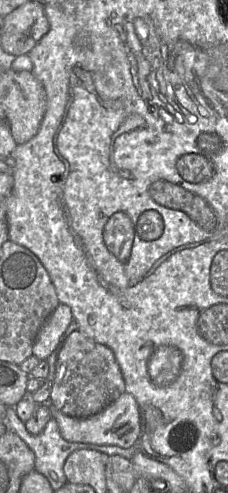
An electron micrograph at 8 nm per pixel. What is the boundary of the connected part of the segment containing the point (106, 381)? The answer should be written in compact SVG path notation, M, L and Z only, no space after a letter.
M78 329L71 333L56 361L48 404L70 417L83 419L98 414L124 392L124 377L113 351Z

